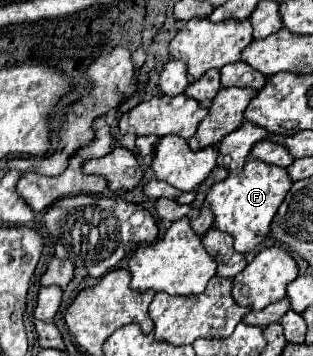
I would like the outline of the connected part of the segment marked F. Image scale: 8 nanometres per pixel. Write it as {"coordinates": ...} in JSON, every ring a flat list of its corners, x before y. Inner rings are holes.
{"coordinates":[[262,140,260,144,254,144,254,148,250,150,250,158,244,162,240,174,230,174,226,180,214,184,206,194,206,202,214,214,214,228,228,232,234,238,236,252,244,254,254,250,270,232,270,222,292,186,292,180,286,174,286,166,290,166,292,160,294,158,288,154,284,146,274,144,270,140]]}

